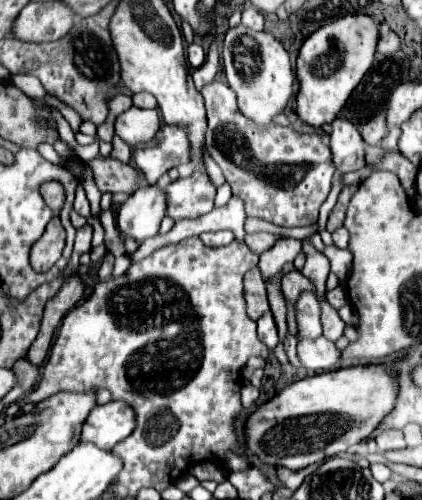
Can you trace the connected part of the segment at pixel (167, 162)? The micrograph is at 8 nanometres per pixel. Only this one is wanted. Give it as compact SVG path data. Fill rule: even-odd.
M164 124L158 138L138 144L134 148L134 162L138 170L146 176L148 184L156 184L156 180L166 174L172 166L190 162L190 140L186 136L186 128L174 128L174 124Z

